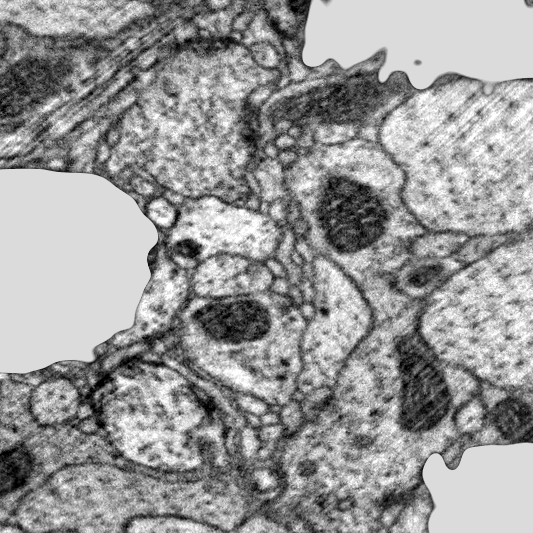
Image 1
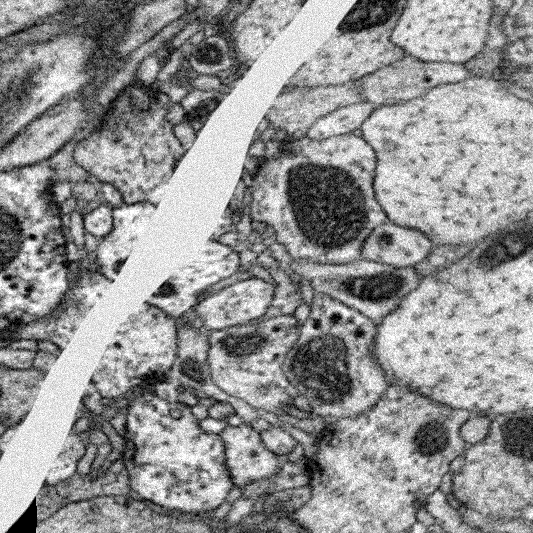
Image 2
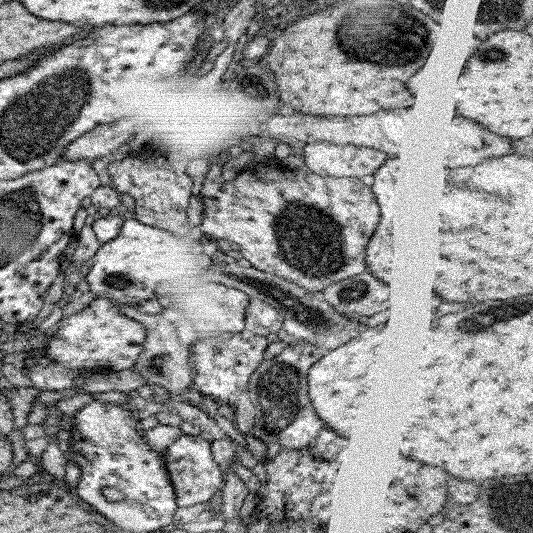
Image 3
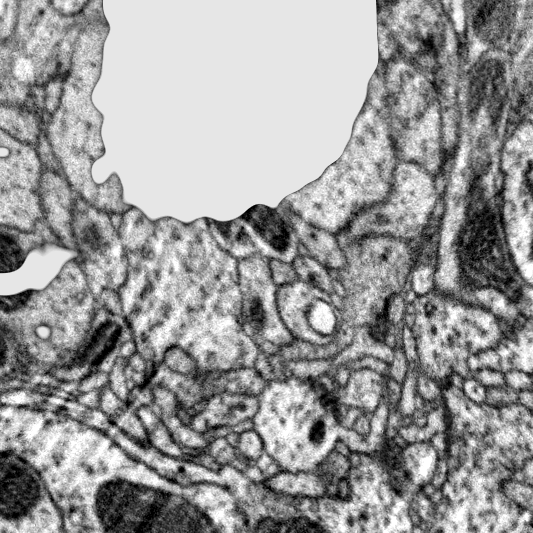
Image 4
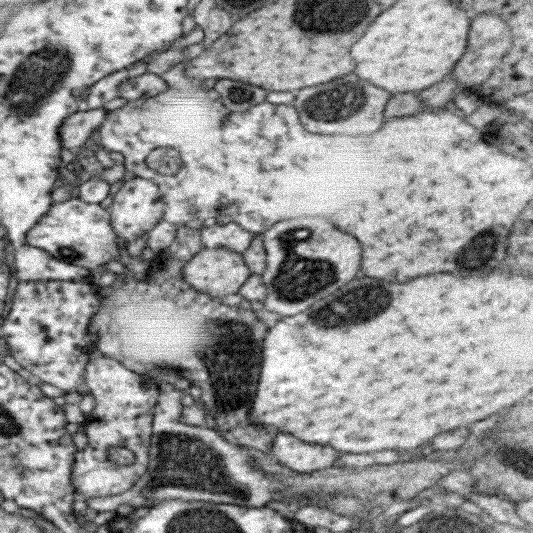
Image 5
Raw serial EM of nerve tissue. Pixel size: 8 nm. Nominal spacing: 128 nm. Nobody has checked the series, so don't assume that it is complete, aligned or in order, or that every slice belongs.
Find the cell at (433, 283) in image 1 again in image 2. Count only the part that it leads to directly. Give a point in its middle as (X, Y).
(371, 289)

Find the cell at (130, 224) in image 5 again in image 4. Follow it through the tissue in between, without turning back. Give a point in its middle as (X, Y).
(227, 408)

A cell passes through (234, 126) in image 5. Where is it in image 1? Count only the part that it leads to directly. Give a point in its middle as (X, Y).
(390, 387)

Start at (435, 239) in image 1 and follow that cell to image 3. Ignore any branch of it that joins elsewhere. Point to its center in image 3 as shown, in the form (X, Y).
(361, 296)

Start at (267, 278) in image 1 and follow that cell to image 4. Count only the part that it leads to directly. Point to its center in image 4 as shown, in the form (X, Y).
(294, 298)

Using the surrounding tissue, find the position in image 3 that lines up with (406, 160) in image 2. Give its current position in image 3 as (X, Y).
(446, 224)

